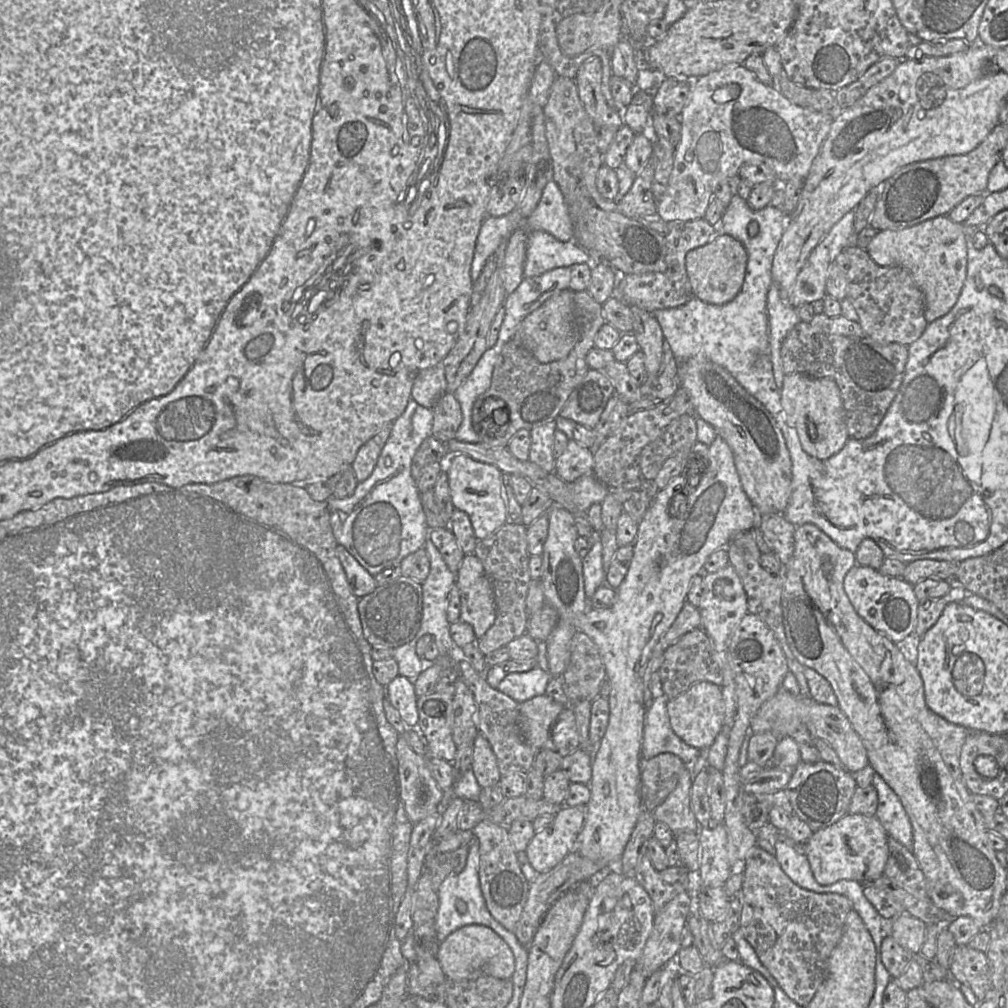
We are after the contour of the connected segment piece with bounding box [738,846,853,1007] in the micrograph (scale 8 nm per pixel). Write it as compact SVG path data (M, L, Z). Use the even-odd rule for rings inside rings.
M753 847L741 863L743 883L738 900L742 904L738 931L755 950L783 992L798 1005L807 1006L828 976L828 959L839 943L852 902L843 895L815 893L795 884L782 870L776 857L761 847Z

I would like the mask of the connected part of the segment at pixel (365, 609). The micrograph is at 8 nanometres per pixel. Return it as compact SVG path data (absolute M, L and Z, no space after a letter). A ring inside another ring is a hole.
M401 577L361 598L358 611L363 634L373 649L396 648L411 641L419 631L422 617L422 584L409 577Z

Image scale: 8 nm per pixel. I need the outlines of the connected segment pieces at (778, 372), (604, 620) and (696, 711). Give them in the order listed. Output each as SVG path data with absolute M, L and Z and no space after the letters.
M772 284L767 297L769 317L769 341L771 347L771 362L776 385L782 386L783 372L781 347L787 334L800 322L796 308L780 298L777 284Z
M717 435L715 440L709 445L708 466L701 475L693 475L691 473L687 473L684 468L679 476L673 478L663 489L659 490L654 497L643 519L638 523L637 535L634 542L632 543L633 557L623 582L616 590L615 600L613 604L609 608L603 610L589 609L574 620L574 626L576 627L578 632L587 635L590 640L596 645L605 667L606 680L610 683L610 693L607 697L610 710L609 722L603 737L600 739L599 743L595 747L595 750L593 751L593 754L591 755L592 778L590 783L588 784L591 790L591 797L589 802L585 805L585 822L579 834L578 846L575 850L578 851L578 853L585 858L603 864L604 866L606 866L606 870L610 869L612 866L618 866L625 847L633 833L637 820L644 809L644 805L639 793L642 741L644 735L645 720L652 703L652 696L650 691L651 674L647 674L646 669L650 659L652 658L654 647L658 643L661 636L674 623L678 614L686 603L687 594L694 579L701 579L703 575L703 567L707 558L713 552L719 549L725 549L735 536L743 532L752 530L758 525L758 523L759 515L742 488L740 478L734 463L733 452L726 441L721 436Z
M708 682L694 684L683 694L667 702L670 725L684 743L700 751L707 751L721 731L725 706L721 687Z

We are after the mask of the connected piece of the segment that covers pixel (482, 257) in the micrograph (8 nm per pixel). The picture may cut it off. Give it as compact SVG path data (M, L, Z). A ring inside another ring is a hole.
M515 210L501 217L487 216L482 223L476 241L471 265L471 278L477 280L488 259L496 253L500 245L507 241L518 229L525 226L525 219Z

